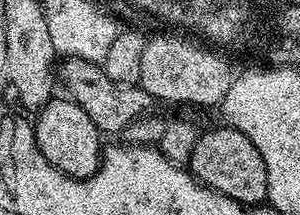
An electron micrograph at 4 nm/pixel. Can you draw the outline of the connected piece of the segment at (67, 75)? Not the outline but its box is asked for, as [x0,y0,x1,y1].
[60,56,152,134]

